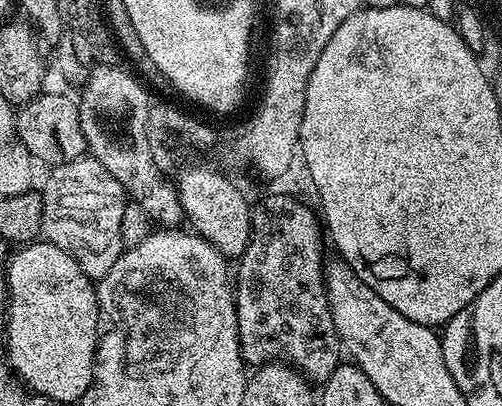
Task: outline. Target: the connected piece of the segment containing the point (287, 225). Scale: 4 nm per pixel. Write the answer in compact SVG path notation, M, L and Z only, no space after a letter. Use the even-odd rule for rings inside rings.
M270 193L256 205L251 206L252 230L246 243L246 251L238 258L234 269L234 296L236 298L236 318L238 319L238 339L240 354L248 367L259 367L269 362L283 359L293 369L312 383L327 381L331 373L342 361L340 336L334 327L334 319L328 302L328 292L324 286L324 266L326 252L320 242L322 225L317 214L312 213L300 201L287 197L284 193Z

